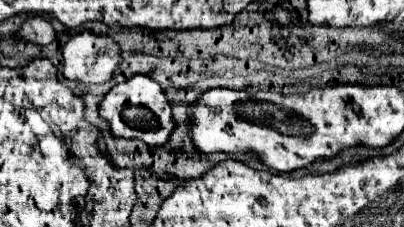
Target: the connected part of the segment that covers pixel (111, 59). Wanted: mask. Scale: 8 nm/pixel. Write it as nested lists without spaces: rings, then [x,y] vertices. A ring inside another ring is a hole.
[[[82,30],[64,46],[64,76],[84,84],[104,84],[114,78],[122,56],[120,46],[106,34]]]

